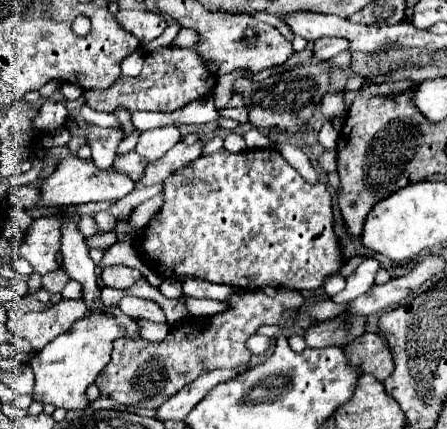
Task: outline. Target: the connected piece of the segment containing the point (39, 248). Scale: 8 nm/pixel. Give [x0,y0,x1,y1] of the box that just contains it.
[18,215,61,275]

